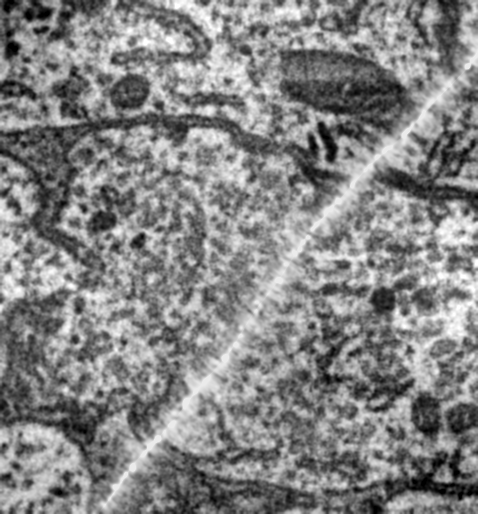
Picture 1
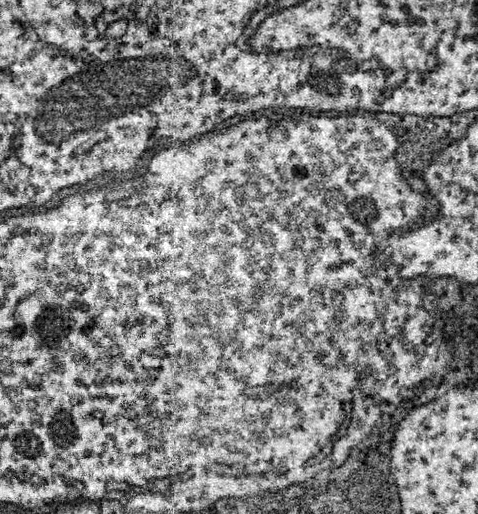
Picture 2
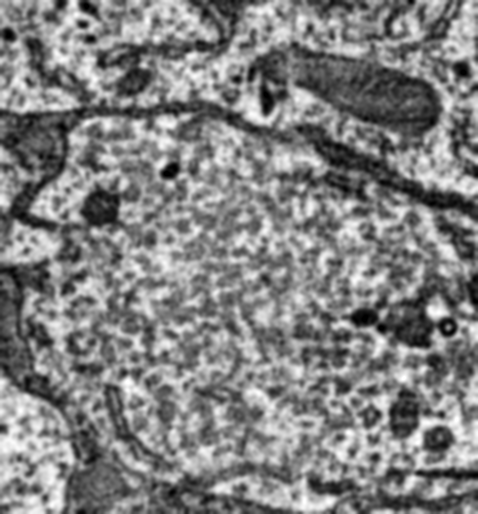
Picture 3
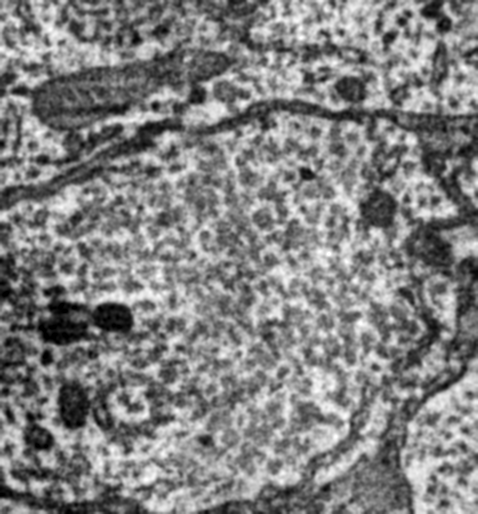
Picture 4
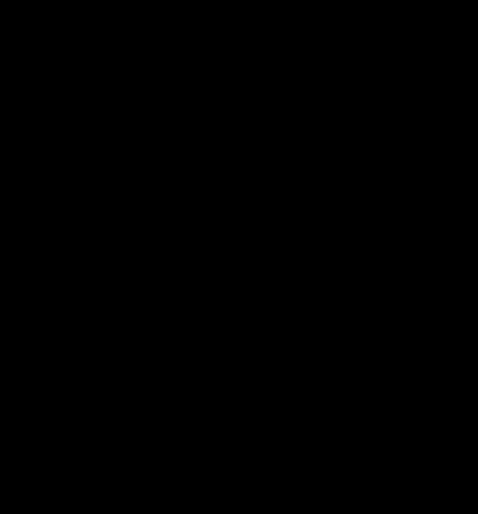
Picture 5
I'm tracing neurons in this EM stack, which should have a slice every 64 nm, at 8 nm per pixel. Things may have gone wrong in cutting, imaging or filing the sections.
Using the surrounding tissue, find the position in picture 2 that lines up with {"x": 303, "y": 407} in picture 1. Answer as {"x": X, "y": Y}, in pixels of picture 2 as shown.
{"x": 183, "y": 420}

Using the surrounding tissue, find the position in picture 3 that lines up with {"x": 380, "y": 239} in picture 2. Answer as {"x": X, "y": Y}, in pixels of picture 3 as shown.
{"x": 85, "y": 236}

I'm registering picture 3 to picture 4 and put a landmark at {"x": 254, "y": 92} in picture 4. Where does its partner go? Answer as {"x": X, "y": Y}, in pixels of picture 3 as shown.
{"x": 223, "y": 92}

